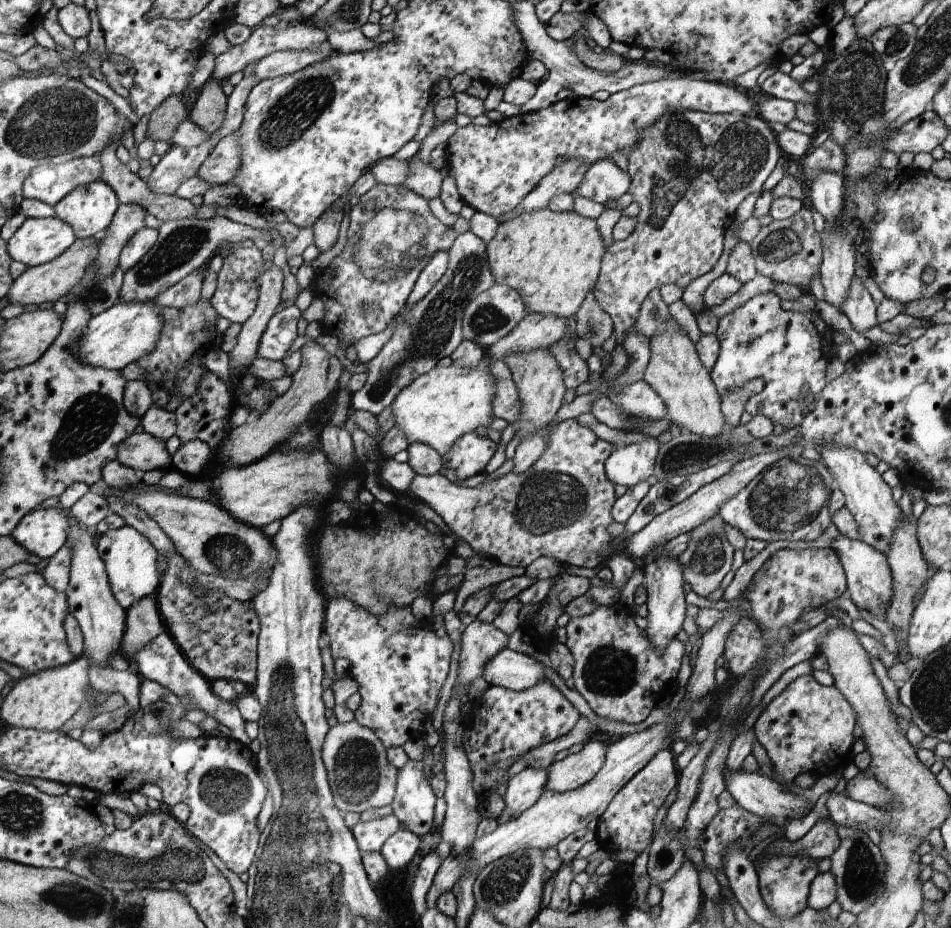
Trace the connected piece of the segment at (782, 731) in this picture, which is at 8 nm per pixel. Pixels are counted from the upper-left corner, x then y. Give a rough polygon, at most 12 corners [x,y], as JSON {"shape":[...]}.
{"shape":[[799,674],[755,722],[776,772],[834,775],[853,763],[856,712]]}

